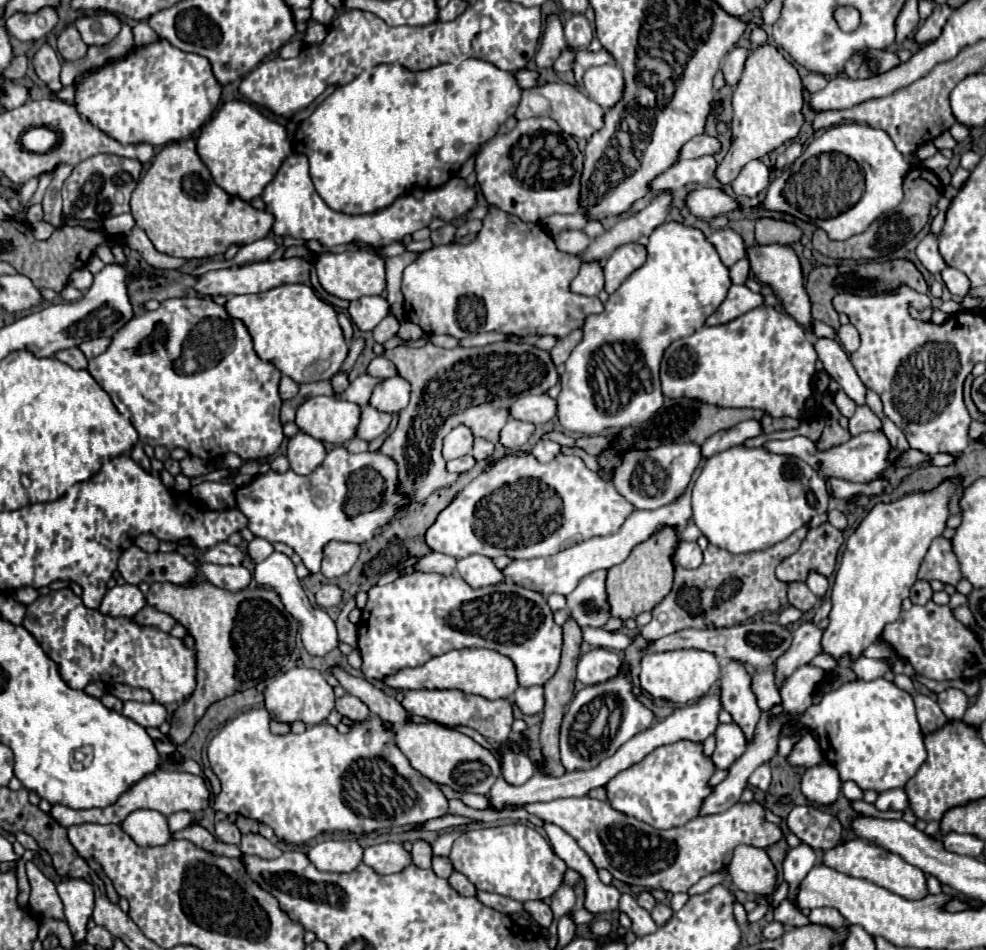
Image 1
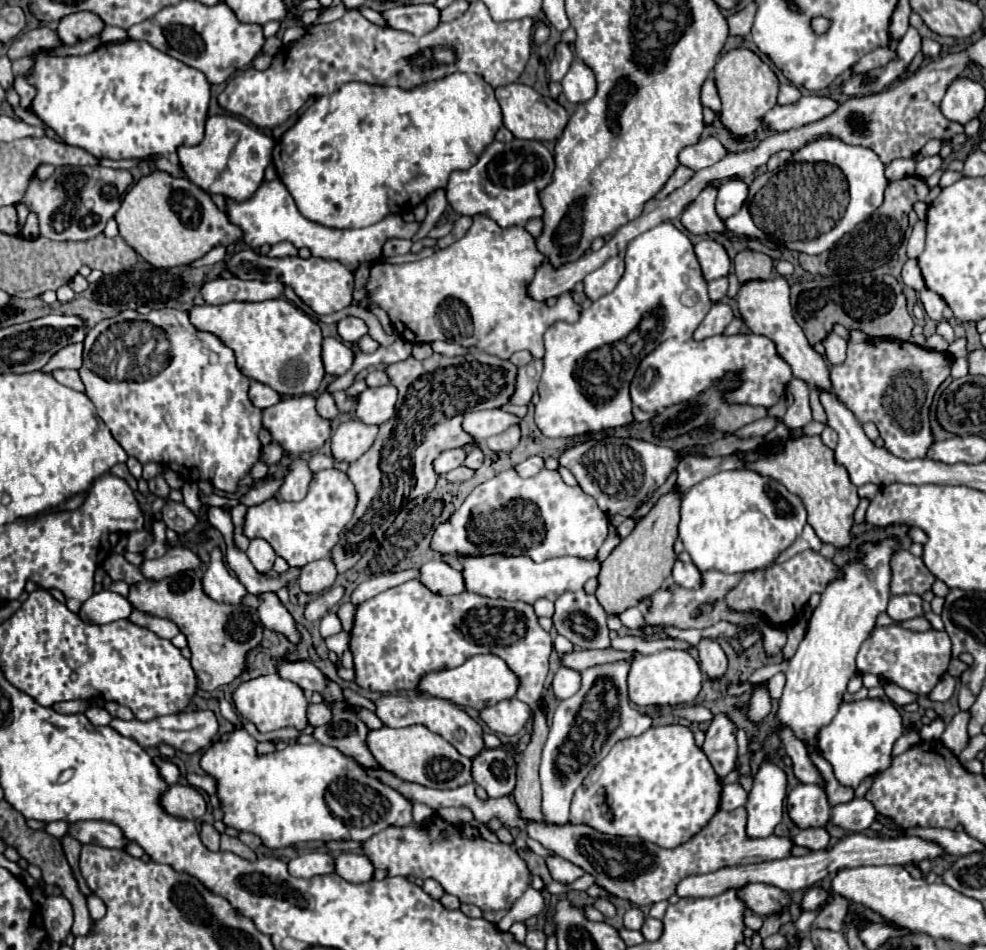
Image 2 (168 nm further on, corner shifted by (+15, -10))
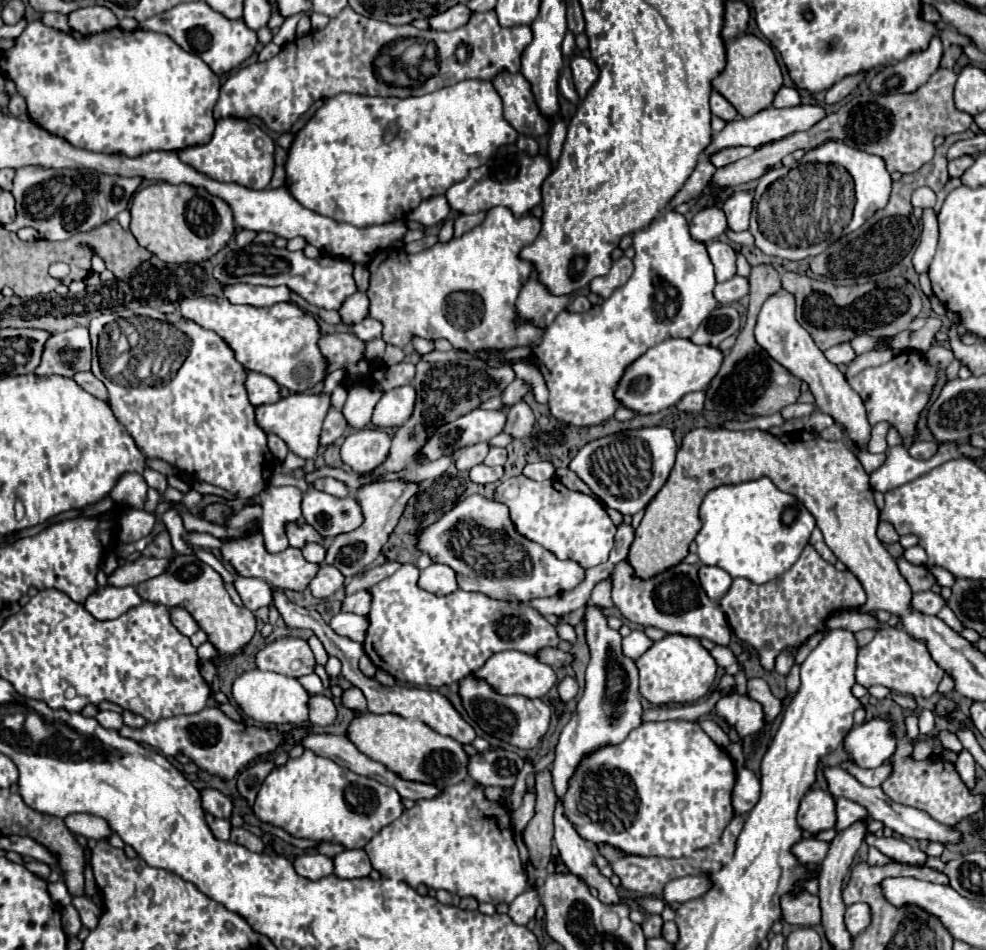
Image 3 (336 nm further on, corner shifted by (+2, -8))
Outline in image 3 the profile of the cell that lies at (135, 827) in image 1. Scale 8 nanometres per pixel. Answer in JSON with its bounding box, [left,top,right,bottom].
[64,814,112,840]

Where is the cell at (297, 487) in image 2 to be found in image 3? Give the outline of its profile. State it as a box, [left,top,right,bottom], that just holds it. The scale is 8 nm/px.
[302,484,362,538]

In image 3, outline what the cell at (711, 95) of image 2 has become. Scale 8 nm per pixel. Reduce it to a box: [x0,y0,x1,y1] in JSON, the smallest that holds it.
[710,90,738,122]

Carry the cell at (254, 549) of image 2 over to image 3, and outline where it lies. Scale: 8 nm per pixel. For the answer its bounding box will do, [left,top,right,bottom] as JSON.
[260,486,302,552]

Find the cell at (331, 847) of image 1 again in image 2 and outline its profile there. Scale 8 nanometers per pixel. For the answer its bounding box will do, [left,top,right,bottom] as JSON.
[289,852,335,878]

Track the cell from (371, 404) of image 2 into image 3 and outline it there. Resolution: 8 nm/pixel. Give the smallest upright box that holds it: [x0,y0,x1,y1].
[372,384,416,428]

